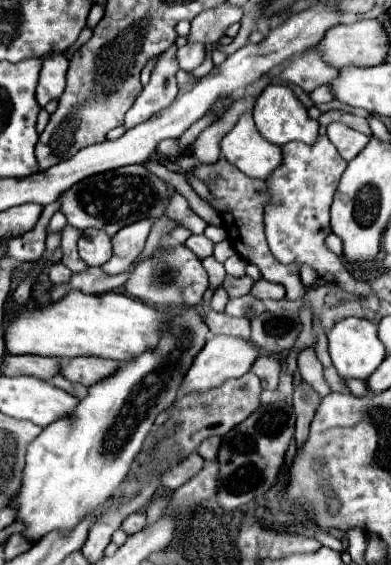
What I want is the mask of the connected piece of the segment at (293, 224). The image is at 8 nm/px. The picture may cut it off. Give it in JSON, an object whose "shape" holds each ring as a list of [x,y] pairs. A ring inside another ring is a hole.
{"shape":[[[319,136],[313,146],[289,142],[281,150],[283,162],[265,180],[269,190],[269,202],[265,204],[265,232],[273,256],[281,264],[311,266],[323,282],[341,284],[345,292],[365,296],[369,292],[369,284],[357,282],[347,270],[345,262],[325,246],[325,238],[331,234],[329,206],[347,162],[339,156],[337,148],[327,136]]]}

